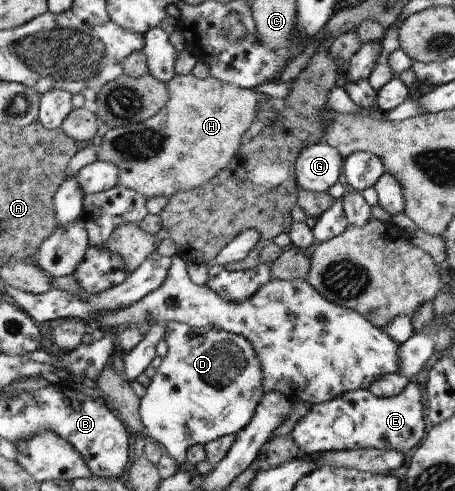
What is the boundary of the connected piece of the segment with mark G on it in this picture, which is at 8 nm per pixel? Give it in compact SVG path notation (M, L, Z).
M322 140L302 150L296 178L304 190L326 192L336 181L342 180L343 161L338 149Z

